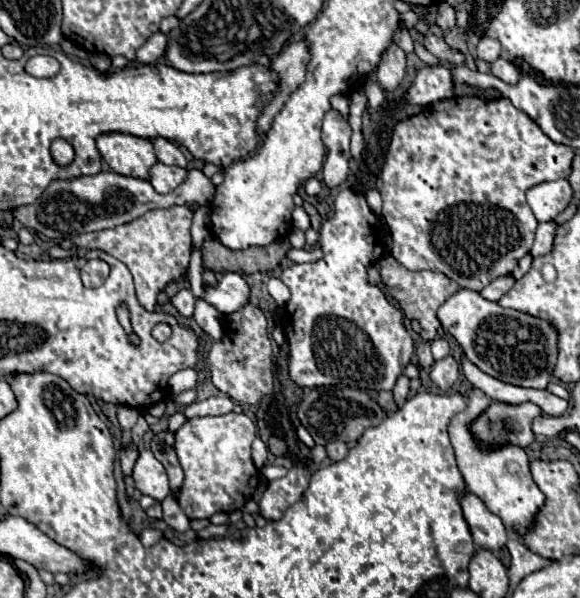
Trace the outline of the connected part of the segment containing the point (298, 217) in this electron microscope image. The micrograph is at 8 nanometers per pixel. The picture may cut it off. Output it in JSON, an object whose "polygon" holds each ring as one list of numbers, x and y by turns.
{"polygon":[[295,207,293,209,293,225,299,227,301,231,305,231,309,227,309,215,305,213,303,207]]}

